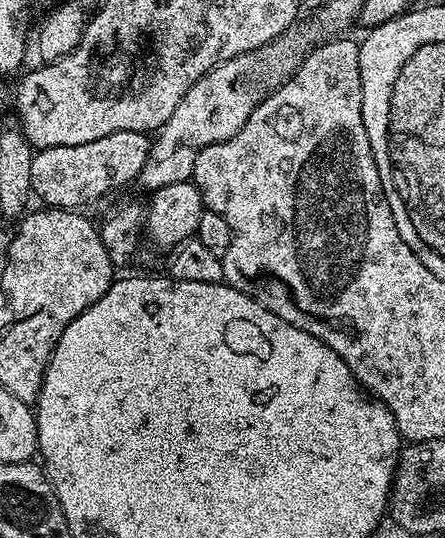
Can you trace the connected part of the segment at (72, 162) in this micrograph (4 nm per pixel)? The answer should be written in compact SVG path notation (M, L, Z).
M116 131L92 143L76 143L48 147L35 152L32 159L32 183L30 192L38 197L43 206L52 209L77 210L85 201L102 197L113 185L126 185L137 182L140 167L150 154L152 141L147 134L136 131Z

